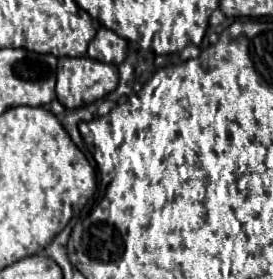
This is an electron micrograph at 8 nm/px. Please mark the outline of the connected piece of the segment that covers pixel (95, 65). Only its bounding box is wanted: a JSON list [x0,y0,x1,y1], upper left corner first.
[56,57,119,109]

